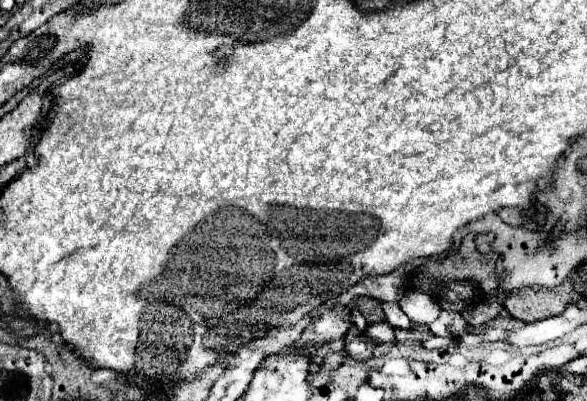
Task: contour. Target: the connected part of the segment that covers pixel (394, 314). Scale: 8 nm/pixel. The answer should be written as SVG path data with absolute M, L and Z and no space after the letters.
M382 302L382 310L386 314L386 322L392 324L394 328L410 328L410 326L414 326L408 320L408 316L400 310L398 302Z

